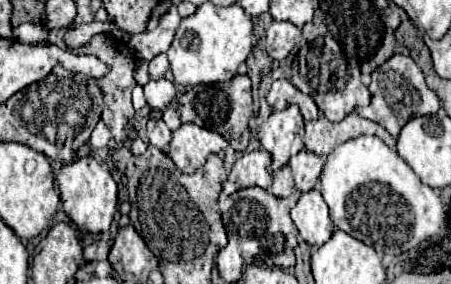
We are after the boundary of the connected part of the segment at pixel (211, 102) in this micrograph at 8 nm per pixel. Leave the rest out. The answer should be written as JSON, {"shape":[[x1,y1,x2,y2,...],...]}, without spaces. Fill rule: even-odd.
{"shape":[[236,75,226,83,190,87,180,97,180,117,182,123,196,123,200,127,220,133,230,143,230,147,242,153,250,139,248,121,252,117,252,89,250,89,248,75]]}

